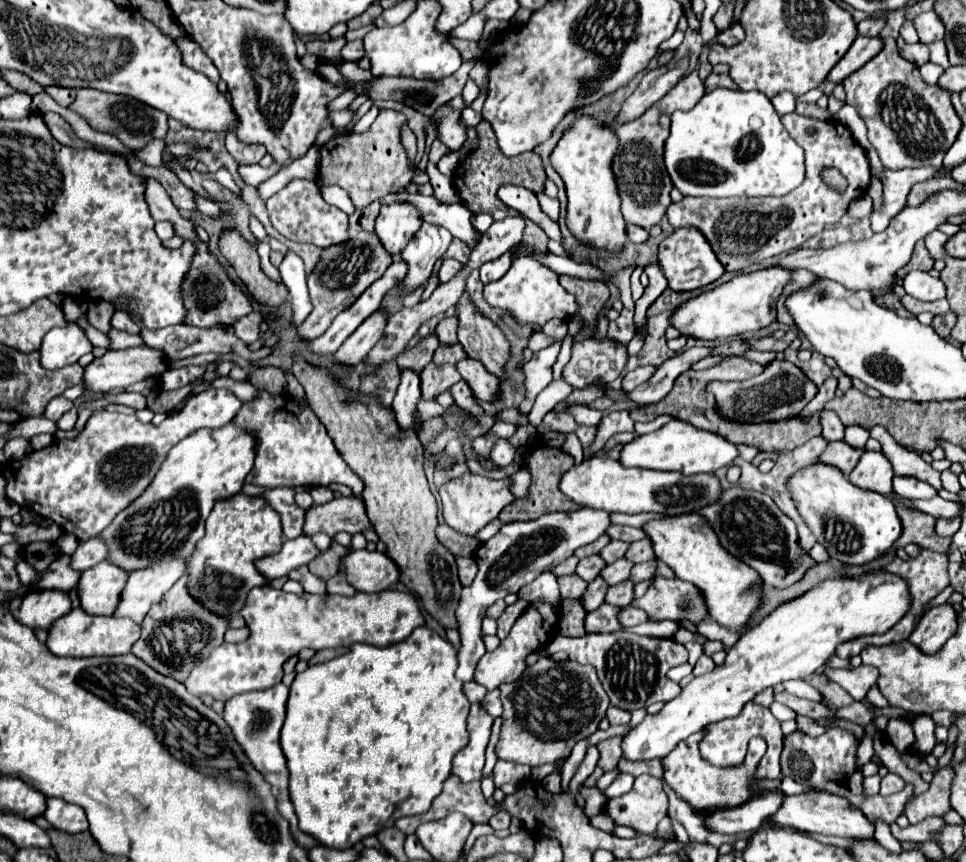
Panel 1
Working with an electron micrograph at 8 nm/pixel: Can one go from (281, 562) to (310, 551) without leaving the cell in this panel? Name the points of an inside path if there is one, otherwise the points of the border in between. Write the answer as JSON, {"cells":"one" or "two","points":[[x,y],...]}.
{"cells":"one","points":[[296,558]]}

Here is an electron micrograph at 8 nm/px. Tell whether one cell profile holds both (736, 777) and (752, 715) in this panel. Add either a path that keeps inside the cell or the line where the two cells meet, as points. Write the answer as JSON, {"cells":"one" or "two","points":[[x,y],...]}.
{"cells":"two","points":[[701,755],[702,759],[716,767],[739,767],[741,764],[744,764],[751,740],[761,737],[766,742],[767,749],[756,767],[755,778]]}

